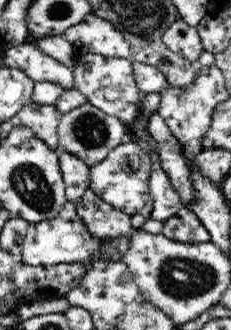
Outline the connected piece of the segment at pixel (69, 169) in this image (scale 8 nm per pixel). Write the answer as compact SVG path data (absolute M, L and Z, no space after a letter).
M59 152L60 169L64 178L68 202L74 203L90 186L90 167L80 158L68 152Z

